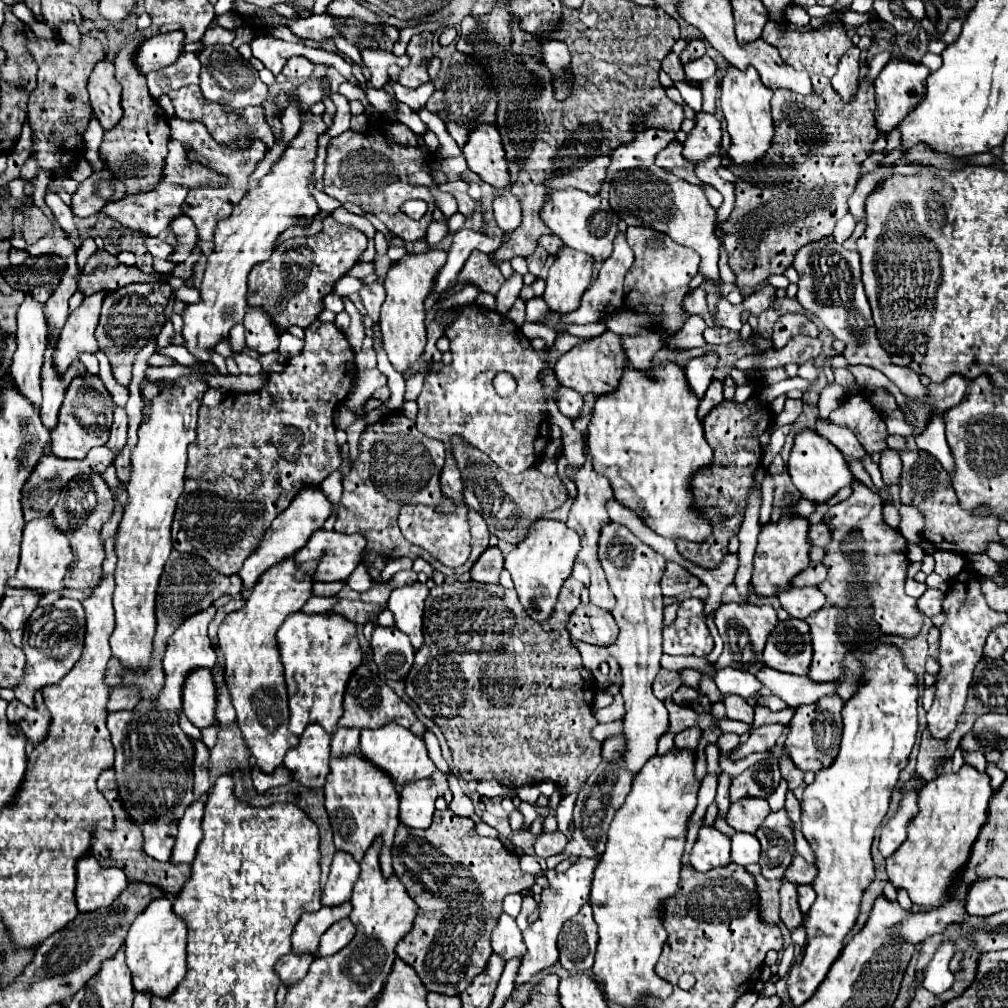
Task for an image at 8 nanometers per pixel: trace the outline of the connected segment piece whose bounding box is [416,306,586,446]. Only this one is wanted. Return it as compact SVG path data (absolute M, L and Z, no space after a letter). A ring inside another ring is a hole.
M462 306L458 320L448 326L446 336L450 338L454 360L424 380L424 388L416 398L416 428L428 438L444 442L444 446L452 446L450 438L456 434L470 446L548 446L550 422L548 426L536 426L536 420L540 420L540 416L544 420L546 416L546 408L542 408L546 396L540 374L546 368L552 370L562 354L586 338L558 332L552 348L538 352L512 320L476 306ZM498 372L512 374L518 384L516 392L508 398L498 396L492 386Z

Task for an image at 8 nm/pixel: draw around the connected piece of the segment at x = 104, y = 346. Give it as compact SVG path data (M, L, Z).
M164 282L150 284L132 284L116 290L116 294L108 294L102 304L100 324L96 328L96 340L100 350L108 356L112 374L124 372L126 366L132 366L134 356L140 348L146 346L148 340L154 340L166 322L166 304L172 294L172 288Z

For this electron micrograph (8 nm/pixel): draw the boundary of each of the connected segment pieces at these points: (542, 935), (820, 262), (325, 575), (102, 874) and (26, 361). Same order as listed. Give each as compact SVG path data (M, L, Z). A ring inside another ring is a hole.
M578 858L578 862L574 862L566 872L556 872L556 870L548 870L548 882L550 888L546 888L542 892L542 904L540 904L540 920L534 922L532 926L528 926L524 930L524 944L528 946L528 952L522 958L522 964L518 968L516 980L514 980L514 988L526 984L532 980L534 974L552 968L558 962L558 948L556 948L556 938L558 932L562 928L562 924L572 918L586 902L590 896L590 884L592 884L592 872L596 868L598 858Z
M830 238L810 242L802 246L796 256L792 266L800 274L798 280L798 302L812 314L816 314L824 326L838 338L842 340L848 348L844 352L844 358L848 364L864 364L870 368L876 368L884 372L904 396L908 398L920 398L924 394L924 386L918 378L916 372L912 372L908 366L894 366L890 362L890 354L880 348L878 338L876 338L876 326L872 322L870 306L862 288L860 280L860 256L856 250L846 250L844 246L832 242Z
M318 530L312 534L304 550L298 550L292 558L296 562L308 562L320 558L316 580L318 582L344 582L354 568L362 562L366 550L366 538L362 534L340 534Z
M84 856L78 862L78 882L76 882L76 906L80 912L94 912L100 908L110 908L120 892L128 886L122 870L104 870L96 858Z
M28 298L18 308L18 350L14 354L12 366L10 366L10 380L18 388L22 396L26 396L38 410L42 404L42 388L40 388L40 370L44 364L44 350L46 350L46 320L44 320L44 304L36 302L34 298Z

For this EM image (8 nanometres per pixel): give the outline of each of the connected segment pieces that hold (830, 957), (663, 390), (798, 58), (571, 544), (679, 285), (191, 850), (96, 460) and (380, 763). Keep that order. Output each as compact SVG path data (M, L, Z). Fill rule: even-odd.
M880 646L872 650L862 662L866 666L864 678L854 698L848 700L842 708L844 732L842 732L842 744L840 744L836 762L828 770L820 770L820 774L816 774L814 782L806 786L800 802L802 834L810 842L810 848L814 850L814 856L816 856L814 864L818 868L818 876L810 884L816 892L816 900L804 918L806 946L802 954L796 958L796 962L792 964L792 970L788 974L788 996L794 1006L802 1006L816 992L820 982L826 978L830 966L838 960L844 948L846 934L852 930L852 926L858 920L862 894L874 882L874 862L870 856L874 832L888 812L890 798L898 782L898 774L908 764L908 756L912 752L912 746L916 742L916 732L918 732L916 676L910 674L908 668L904 666L902 654L894 646Z
M668 362L662 368L654 368L656 380L644 378L640 370L628 368L620 382L620 390L608 398L598 398L594 404L594 416L588 426L588 454L598 474L610 480L616 502L630 508L650 530L664 538L684 538L690 542L704 542L712 534L712 522L696 508L692 494L692 474L712 464L712 448L708 446L702 430L702 422L696 416L698 398L688 392L684 370Z
M768 22L764 26L762 38L776 46L782 60L796 68L796 70L806 70L808 74L824 74L828 78L832 78L838 70L838 62L844 56L846 50L850 50L850 38L846 34L846 28L843 24L831 24L820 28L820 30L810 30L810 32L788 32L788 34L780 34L780 30L776 30L776 26L772 26L772 22ZM818 58L818 60L816 60Z
M540 520L532 524L528 536L506 556L504 566L512 574L512 582L518 592L520 604L534 622L544 622L554 612L560 588L572 574L578 550L580 536L574 530L570 530L564 522Z
M644 226L628 228L626 238L636 254L636 260L626 274L624 304L630 310L640 310L658 316L660 320L652 320L654 328L672 338L690 316L682 310L682 300L690 290L690 280L698 274L700 256L692 248L676 244L674 240L670 240L670 236Z
M206 794L200 796L184 814L184 818L178 824L178 836L176 836L176 844L170 856L170 864L192 864L198 844L204 838L202 832L202 814L204 814L204 802L206 802Z
M100 446L100 448L92 448L88 452L88 458L84 460L60 460L56 456L42 456L36 464L36 468L32 470L32 474L28 476L28 482L22 486L22 512L24 512L24 520L30 522L34 518L44 518L52 512L54 504L58 502L60 490L76 476L102 476L106 472L106 468L114 462L114 458L118 456L118 452L114 448L108 446Z
M396 724L382 726L380 730L362 730L360 752L368 762L372 762L378 770L382 770L384 774L388 774L394 780L398 794L402 792L402 788L406 784L420 780L420 778L428 778L436 770L428 758L426 744L418 736L414 736L410 730L396 726Z

